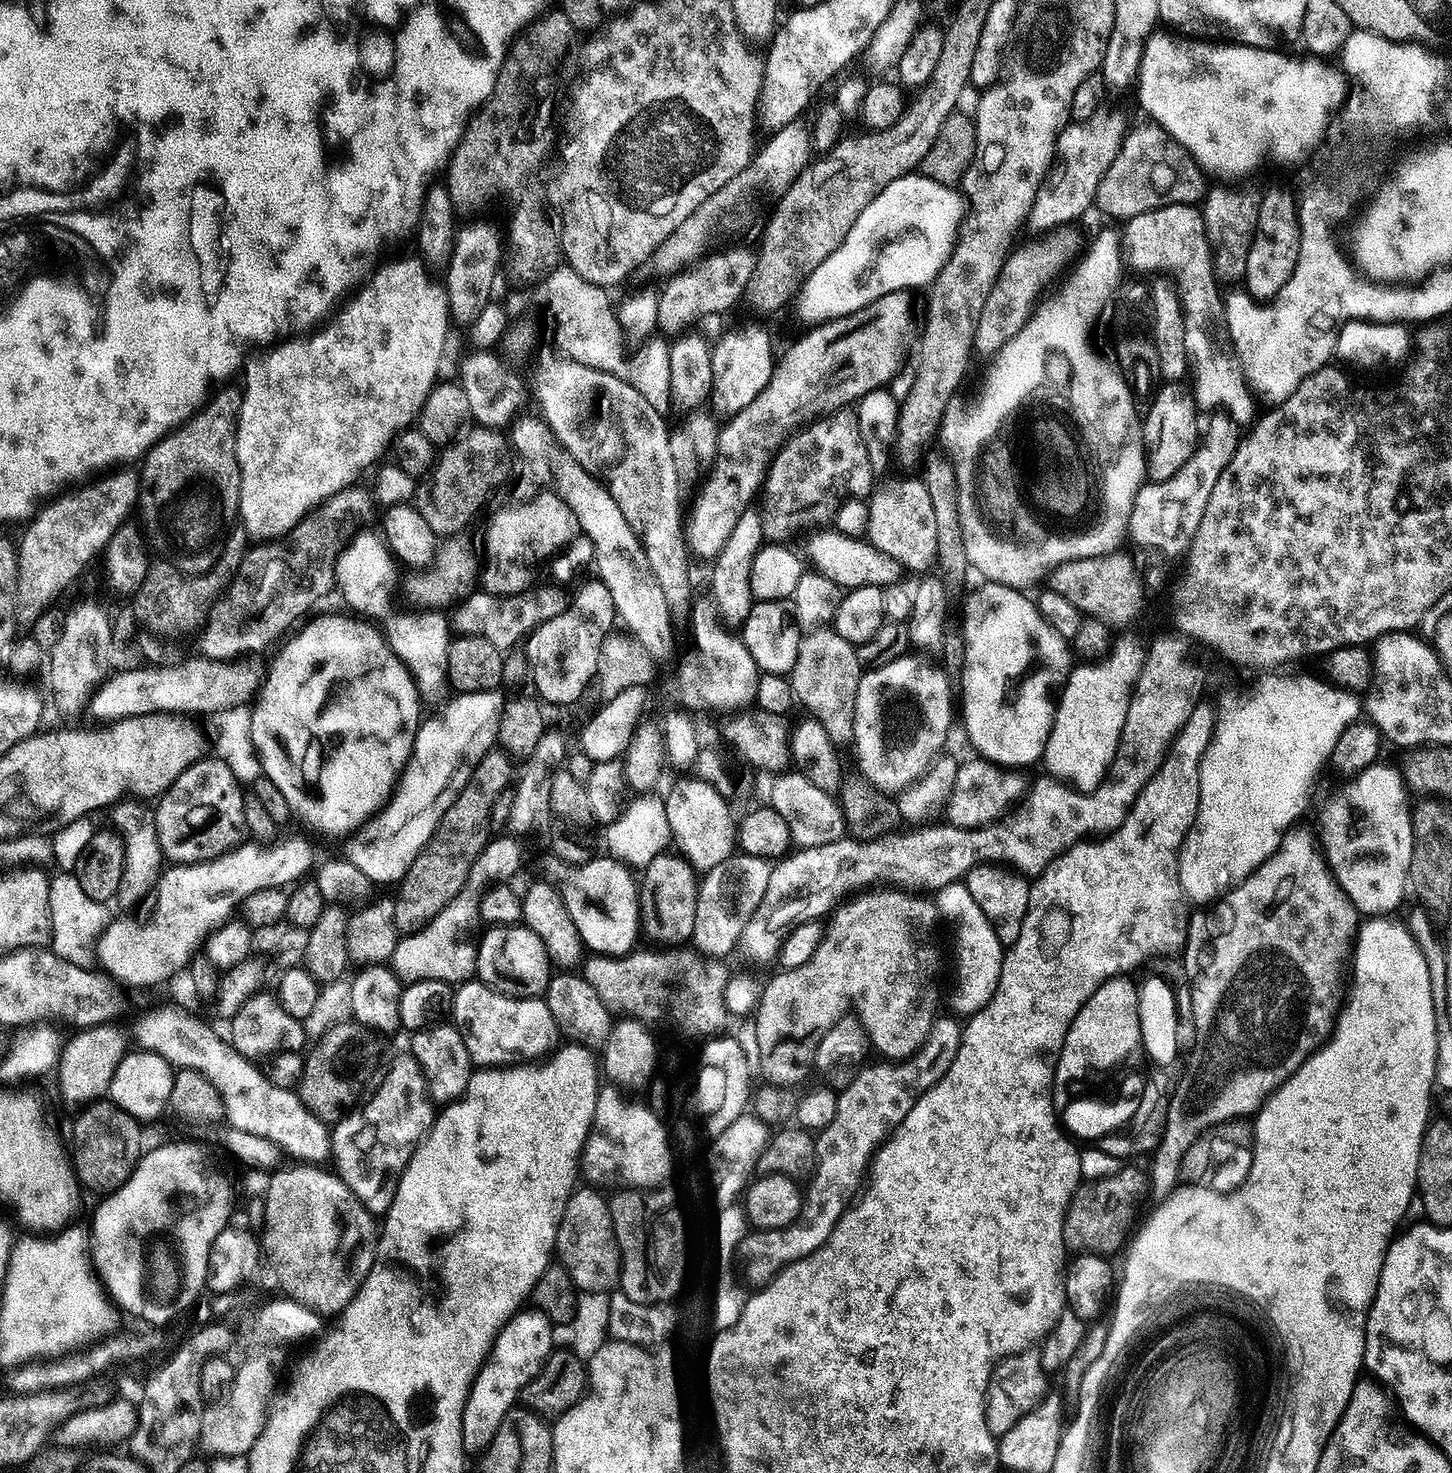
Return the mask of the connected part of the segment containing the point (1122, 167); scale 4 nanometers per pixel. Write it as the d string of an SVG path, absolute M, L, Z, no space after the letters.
M1155 122L1140 124L1131 129L1124 137L1122 146L1110 162L1110 170L1098 182L1094 201L1095 207L1101 208L1108 216L1119 222L1127 222L1138 214L1158 210L1171 204L1199 205L1205 198L1205 173L1181 144L1165 128Z

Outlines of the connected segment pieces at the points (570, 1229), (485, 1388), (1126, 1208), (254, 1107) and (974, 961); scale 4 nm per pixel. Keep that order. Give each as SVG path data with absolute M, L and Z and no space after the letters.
M595 1187L573 1191L564 1204L562 1215L558 1220L556 1244L554 1247L558 1264L568 1272L573 1285L581 1293L604 1292L615 1285L618 1280L618 1249L613 1235L612 1216L609 1203L599 1196Z
M521 1310L514 1316L508 1317L505 1324L500 1327L500 1333L488 1351L484 1359L484 1365L478 1370L478 1374L472 1380L472 1386L468 1389L466 1406L462 1414L462 1442L465 1453L481 1453L492 1440L494 1434L503 1425L508 1411L517 1403L518 1397L523 1393L527 1384L540 1373L540 1367L545 1364L554 1351L551 1340L553 1322L539 1310Z
M1124 1166L1101 1180L1081 1183L1076 1189L1064 1215L1064 1246L1069 1253L1112 1258L1120 1247L1120 1251L1125 1247L1137 1223L1136 1207L1150 1189L1145 1169L1143 1172L1140 1168L1130 1167Z
M152 1008L145 1016L140 1016L136 1020L136 1040L141 1049L145 1052L153 1052L166 1062L170 1062L173 1069L179 1070L189 1068L195 1072L200 1072L202 1078L210 1082L210 1086L218 1092L224 1107L223 1119L228 1120L229 1129L246 1131L249 1134L265 1136L272 1143L276 1143L290 1157L297 1156L297 1161L307 1162L316 1166L321 1163L320 1159L325 1159L326 1141L330 1132L323 1120L319 1120L313 1112L305 1107L300 1101L299 1095L291 1088L279 1088L272 1081L266 1079L265 1073L260 1072L259 1067L254 1066L253 1061L246 1059L242 1054L235 1052L231 1043L224 1040L212 1028L207 1028L196 1016L191 1016L184 1008Z
M963 882L942 886L934 894L934 903L939 919L956 928L956 937L952 940L952 956L956 959L956 981L952 984L952 997L948 1004L957 1012L957 1017L967 1018L982 1010L986 1002L990 1002L1002 974L1006 948L1000 943L998 934L994 934L994 926L990 926L986 914L982 914L982 906L974 902L970 890Z

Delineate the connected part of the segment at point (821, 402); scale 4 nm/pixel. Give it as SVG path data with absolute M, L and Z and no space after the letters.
M911 291L886 294L856 313L809 327L800 336L804 344L800 343L800 348L796 348L796 352L792 352L788 360L778 360L773 367L770 382L764 387L762 394L758 394L758 398L754 398L754 402L746 406L746 410L731 417L720 428L723 436L732 436L732 448L728 448L732 464L720 464L720 468L715 468L716 476L708 473L703 483L708 487L708 492L697 491L694 496L696 505L692 508L693 532L690 532L690 546L702 559L707 562L714 561L722 546L726 545L738 518L743 511L753 507L752 499L755 496L757 499L758 493L763 489L764 478L768 475L772 459L788 443L791 436L795 436L799 429L811 424L813 420L847 409L871 391L891 385L890 382L899 374L904 359L907 356L909 359L918 336L918 320L917 317L916 320L912 317L912 296Z

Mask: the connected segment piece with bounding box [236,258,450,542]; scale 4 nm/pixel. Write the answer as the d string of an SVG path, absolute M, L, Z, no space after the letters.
M419 258L392 260L389 264L382 264L369 275L359 291L319 330L313 331L311 334L301 334L295 338L279 341L275 346L269 347L265 351L268 352L265 356L260 356L257 360L249 359L242 369L242 377L244 376L242 406L236 419L236 457L240 471L240 515L238 520L253 541L271 542L280 539L299 520L304 519L313 508L319 508L325 500L331 500L345 490L351 489L355 485L352 483L387 448L389 451L393 447L396 437L417 423L427 396L431 394L432 388L438 383L442 363L440 355L443 354L444 347L448 344L448 324L450 325L448 294L445 285L443 283L435 284L428 278L427 274L429 275L429 273L426 271L426 265Z

